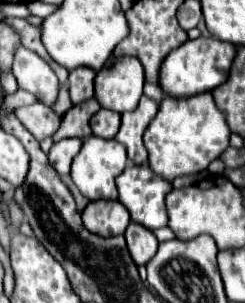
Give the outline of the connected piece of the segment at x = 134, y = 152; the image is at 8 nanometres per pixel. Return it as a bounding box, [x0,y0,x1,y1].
[116,97,158,165]

